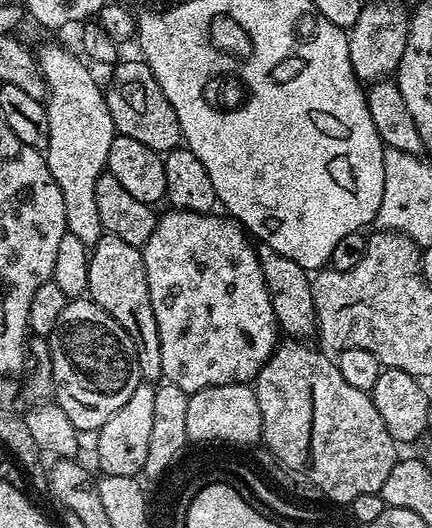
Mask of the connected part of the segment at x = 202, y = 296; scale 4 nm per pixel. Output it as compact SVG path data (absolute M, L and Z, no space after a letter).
M168 208L165 211L165 214L161 213L157 217L154 232L148 243L142 248L144 267L146 268L146 284L150 288L150 304L154 308L154 320L158 320L158 336L160 337L160 351L162 352L162 375L167 381L178 384L178 388L182 388L187 394L222 384L251 383L278 345L276 317L274 316L274 308L270 304L270 292L266 288L266 280L262 276L262 268L256 255L257 247L244 227L223 213L199 214L198 212L175 208Z

